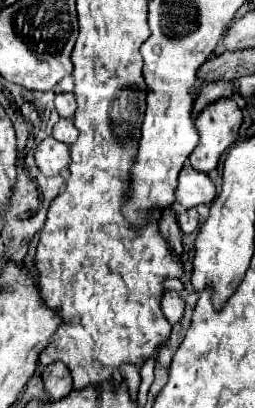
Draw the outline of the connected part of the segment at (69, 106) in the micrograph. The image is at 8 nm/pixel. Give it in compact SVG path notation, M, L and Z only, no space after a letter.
M59 93L55 97L55 109L59 113L59 117L73 117L77 103L75 103L75 95L73 93Z

